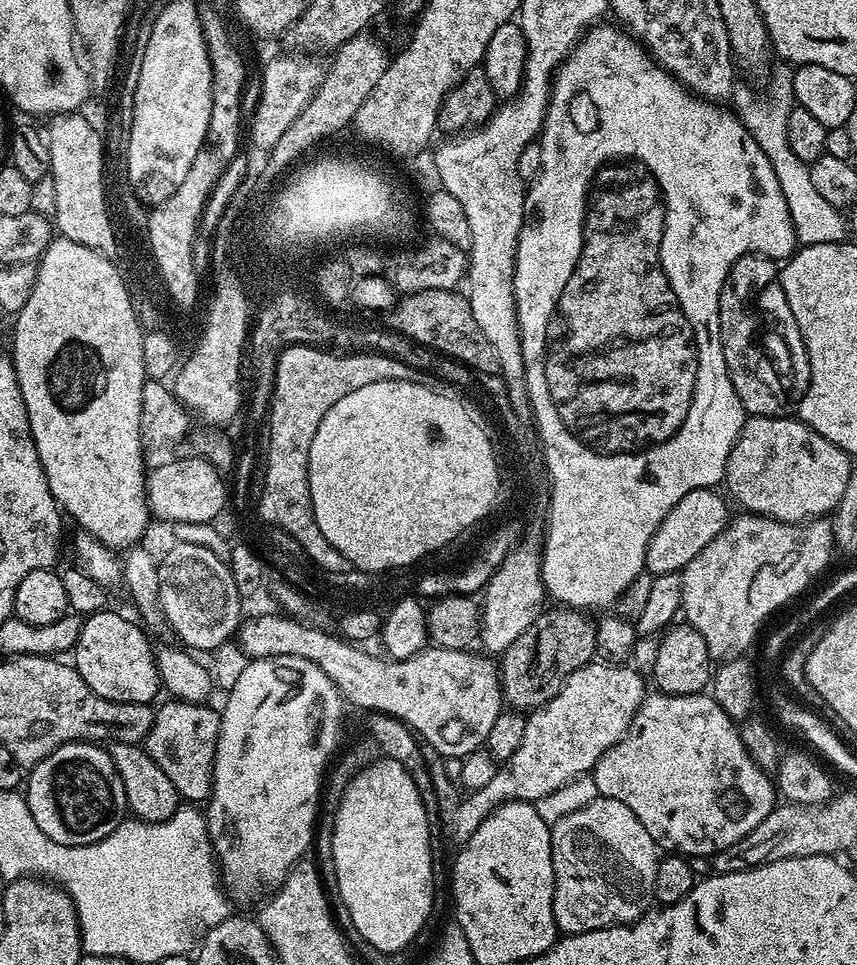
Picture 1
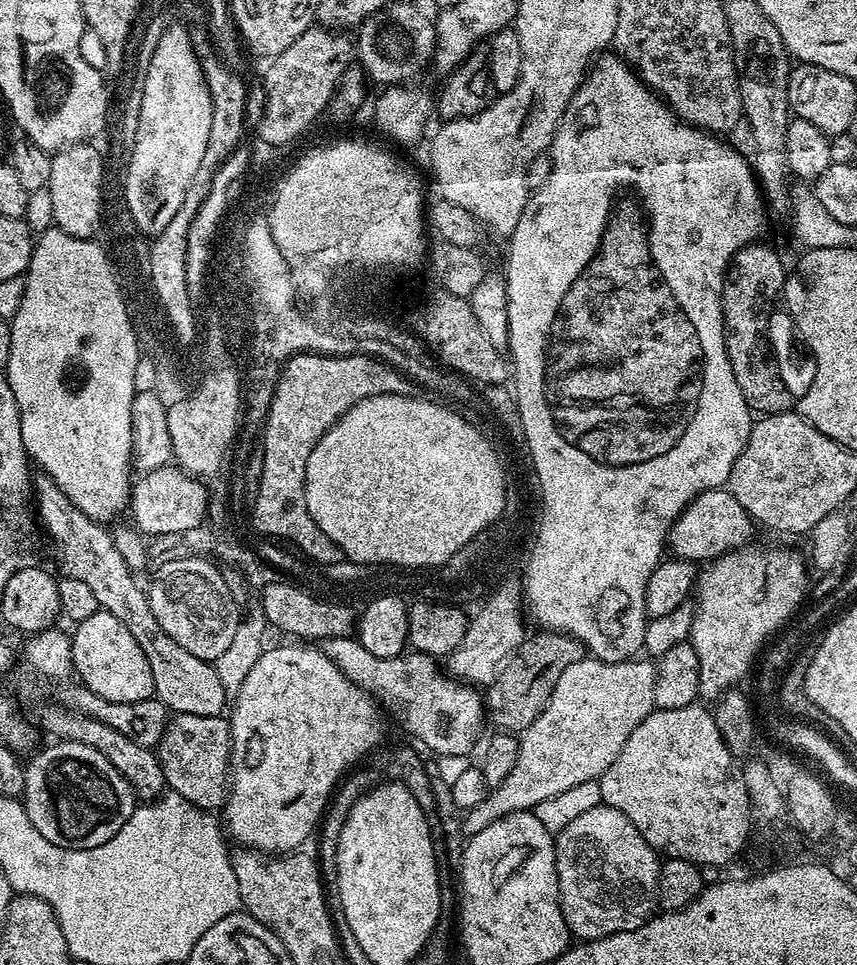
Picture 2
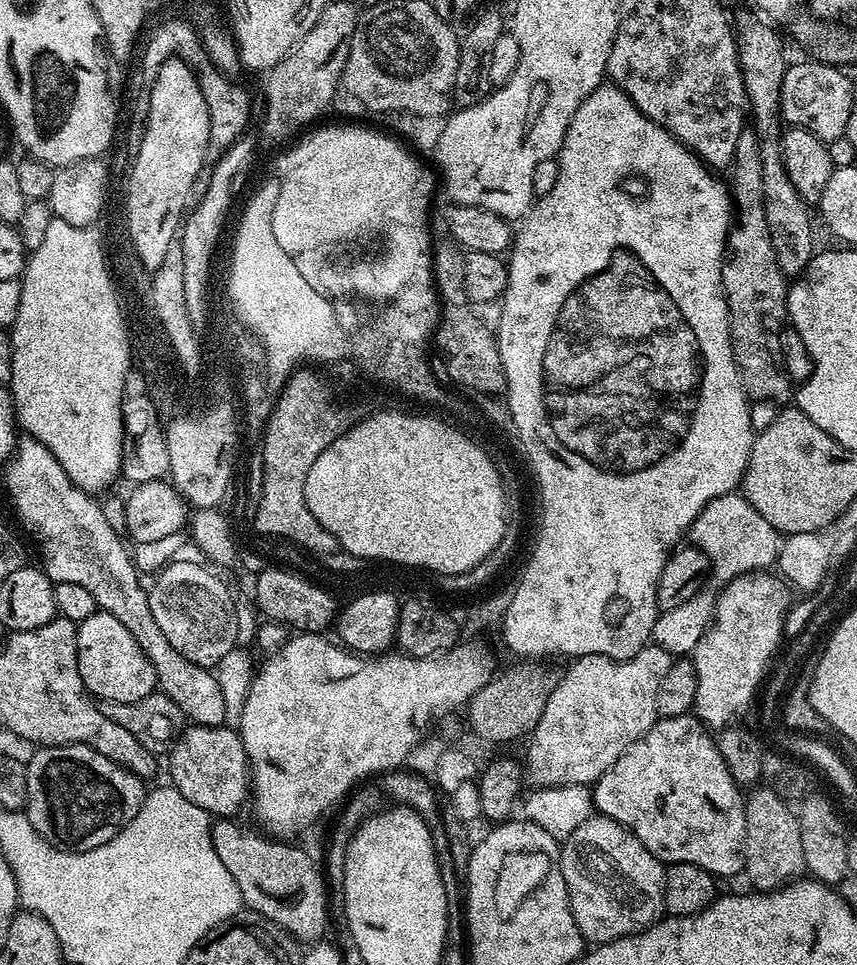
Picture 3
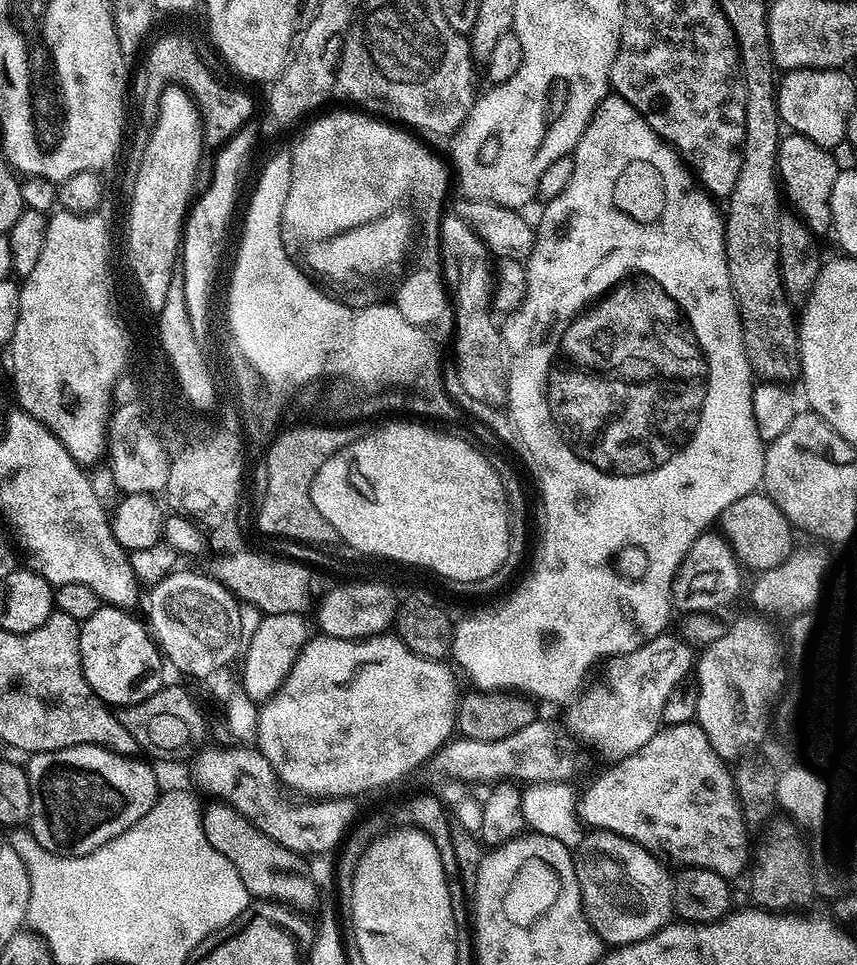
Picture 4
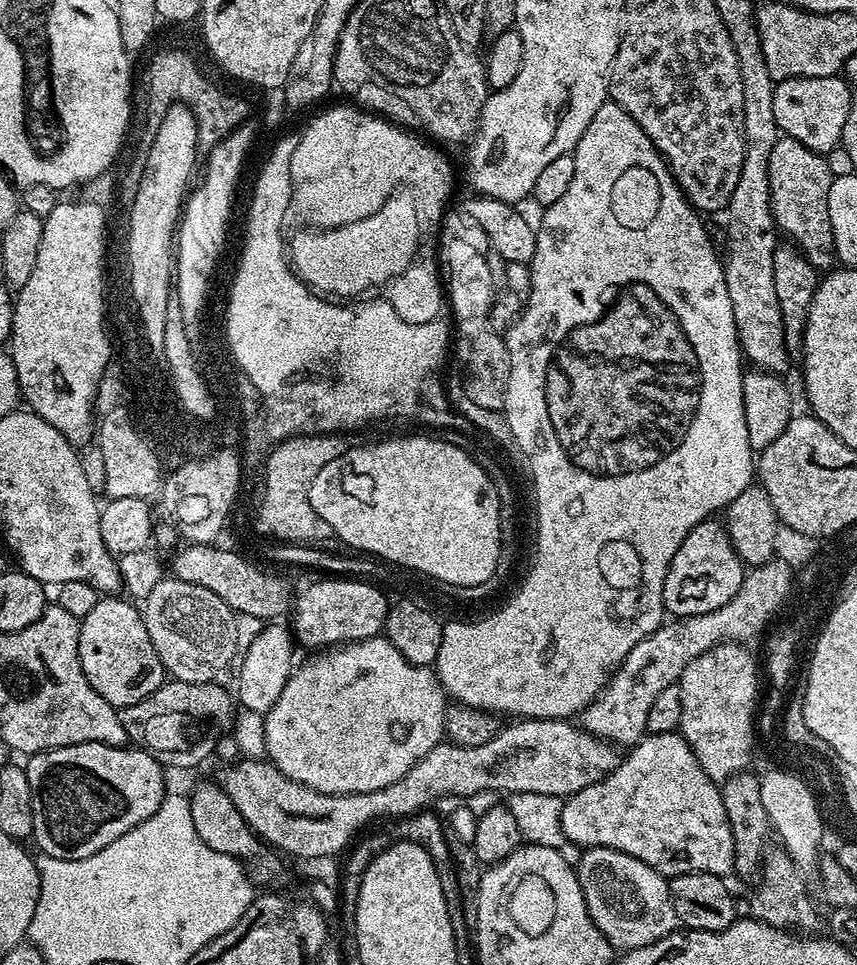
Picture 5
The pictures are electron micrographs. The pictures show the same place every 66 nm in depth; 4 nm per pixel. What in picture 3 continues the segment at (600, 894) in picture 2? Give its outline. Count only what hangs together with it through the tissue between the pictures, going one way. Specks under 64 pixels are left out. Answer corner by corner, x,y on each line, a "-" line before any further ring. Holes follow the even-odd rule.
593,814
574,834
565,837
560,844
560,865
566,878
566,890
574,922
589,945
608,944
623,936
634,936
661,919
664,912
665,865
630,830
610,818

